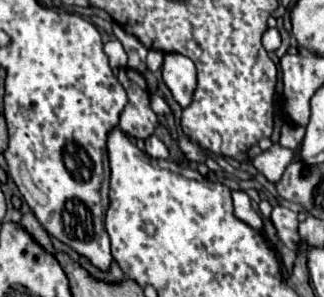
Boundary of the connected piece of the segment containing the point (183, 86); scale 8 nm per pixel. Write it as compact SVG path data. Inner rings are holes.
M165 52L163 58L163 82L171 90L173 98L185 108L195 88L195 64L191 58L179 52Z

